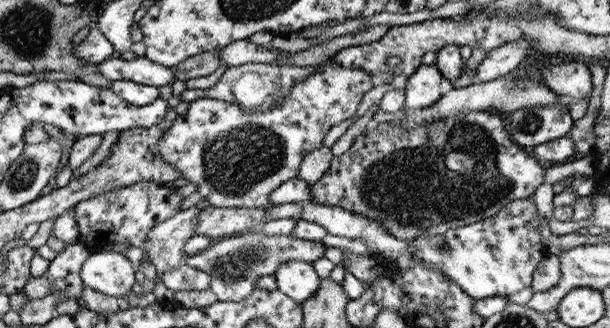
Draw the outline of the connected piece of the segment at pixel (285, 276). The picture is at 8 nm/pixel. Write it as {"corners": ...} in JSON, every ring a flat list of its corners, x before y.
{"corners":[[298,260,279,263,271,276,275,289,299,304,313,294,319,282,313,265]]}

